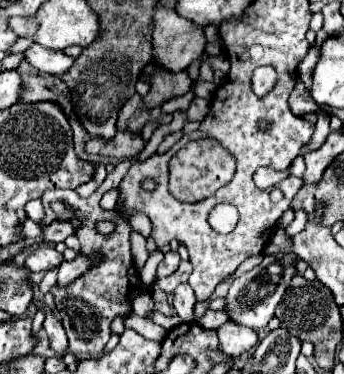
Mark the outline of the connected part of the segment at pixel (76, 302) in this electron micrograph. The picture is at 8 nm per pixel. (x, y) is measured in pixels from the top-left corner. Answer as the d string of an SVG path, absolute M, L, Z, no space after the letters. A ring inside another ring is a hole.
M123 160L117 164L117 170L113 170L111 174L107 174L105 182L89 196L89 198L81 198L75 190L47 190L41 196L43 202L45 215L39 223L41 228L44 229L52 221L55 220L55 212L52 211L50 204L59 200L65 206L75 210L75 216L81 220L81 226L77 228L77 238L81 242L81 254L93 254L93 250L101 250L105 254L103 264L93 266L89 272L85 272L81 278L73 280L69 286L51 286L51 294L55 298L55 306L61 314L61 324L69 336L69 350L75 354L85 354L85 356L97 356L101 354L101 350L105 348L105 344L111 338L111 322L113 318L121 316L125 318L131 312L131 302L135 296L139 296L141 290L141 280L137 274L137 268L133 264L133 256L131 256L131 244L129 244L129 232L131 226L125 218L115 218L115 212L107 212L99 206L101 196L111 190L117 188L123 180L123 176L127 174L131 162ZM99 220L111 220L115 222L115 232L109 236L103 236L95 230L95 222Z

